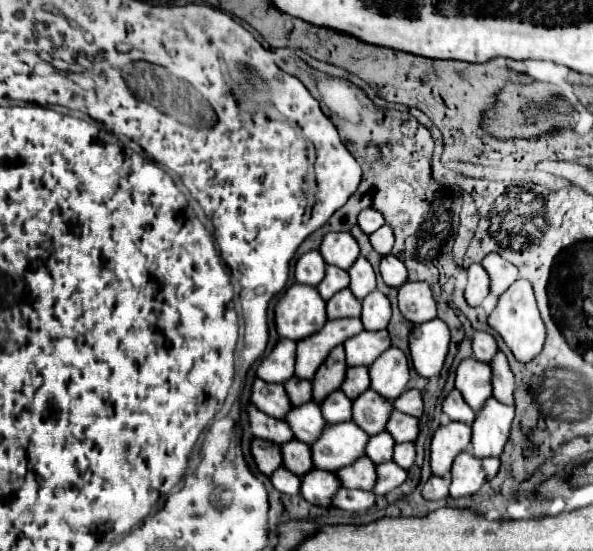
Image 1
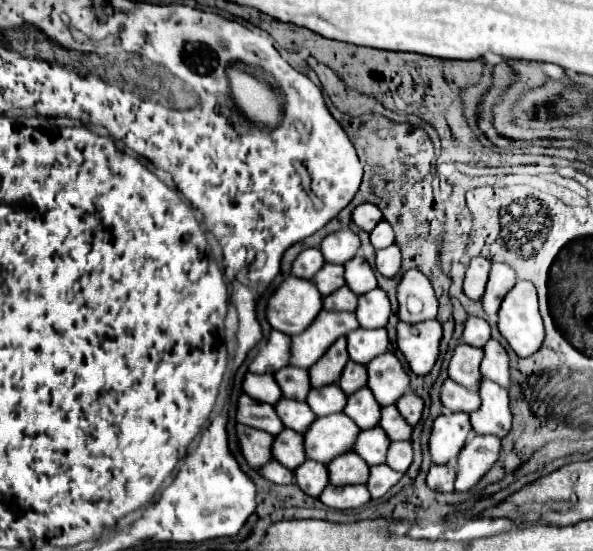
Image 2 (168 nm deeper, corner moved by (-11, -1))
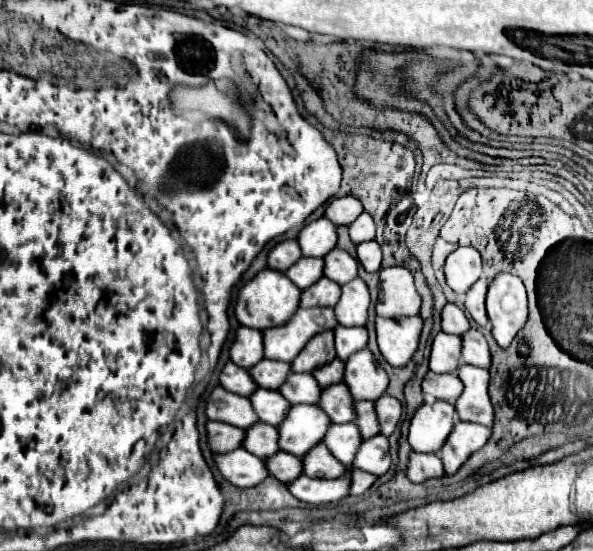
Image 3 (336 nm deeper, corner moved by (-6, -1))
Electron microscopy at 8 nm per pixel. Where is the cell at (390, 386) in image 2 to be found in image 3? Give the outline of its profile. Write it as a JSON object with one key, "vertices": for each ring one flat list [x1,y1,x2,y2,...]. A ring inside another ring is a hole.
{"vertices":[[365,348,347,358,343,382,351,390,351,398,375,402,375,398,381,398,385,394,389,378,373,354]]}

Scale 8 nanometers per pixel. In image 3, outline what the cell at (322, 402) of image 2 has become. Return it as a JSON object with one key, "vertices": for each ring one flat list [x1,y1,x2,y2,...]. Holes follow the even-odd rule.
{"vertices":[[291,372,287,376,287,382,279,388,283,398,287,398,291,404,317,404,321,388,315,382,311,374,295,374]]}

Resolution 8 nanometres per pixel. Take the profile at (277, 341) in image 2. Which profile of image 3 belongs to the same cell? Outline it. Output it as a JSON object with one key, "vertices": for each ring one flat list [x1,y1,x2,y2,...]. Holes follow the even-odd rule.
{"vertices":[[239,326,235,332,235,338,229,346,229,356,237,366,241,366,245,370,255,366,255,362,259,362,263,358,261,332,253,330,253,328]]}

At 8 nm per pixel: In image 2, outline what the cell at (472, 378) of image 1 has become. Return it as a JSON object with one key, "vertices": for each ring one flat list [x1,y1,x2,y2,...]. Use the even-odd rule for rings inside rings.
{"vertices":[[460,344,460,346,456,346,456,350,452,354,448,374,454,382,458,382,470,390,478,390,480,378,482,378,480,362,482,362,482,350,480,348]]}

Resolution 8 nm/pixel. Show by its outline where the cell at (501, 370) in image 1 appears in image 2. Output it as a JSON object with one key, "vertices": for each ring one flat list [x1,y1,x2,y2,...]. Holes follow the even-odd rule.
{"vertices":[[490,340,484,346,484,360,482,360,482,376,508,388,510,386,510,358,504,346,496,340]]}

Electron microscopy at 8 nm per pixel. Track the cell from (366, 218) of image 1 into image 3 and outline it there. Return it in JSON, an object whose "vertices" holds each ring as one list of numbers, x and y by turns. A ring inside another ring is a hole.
{"vertices":[[353,196,333,198,325,206,325,218,329,218,333,224,351,224,359,214,363,212,363,206]]}

